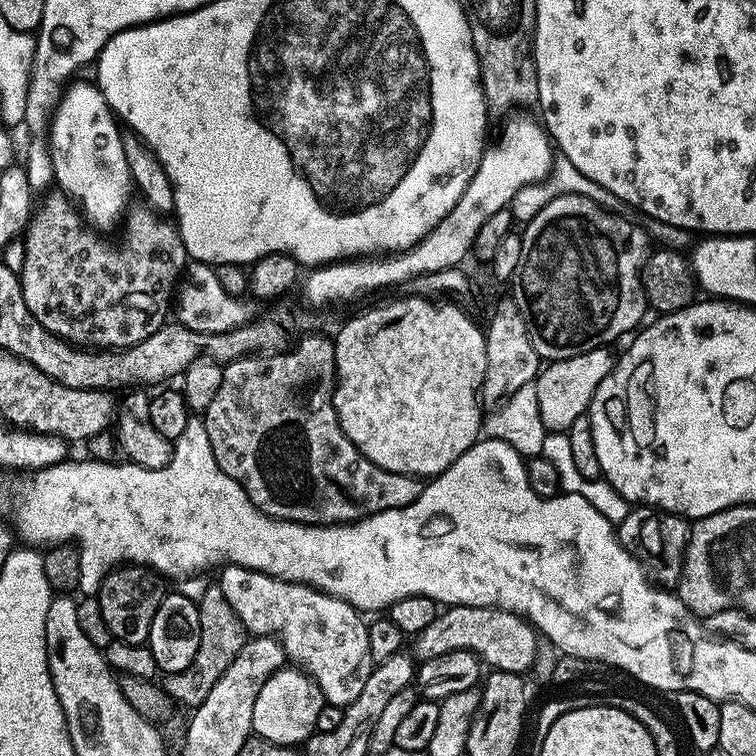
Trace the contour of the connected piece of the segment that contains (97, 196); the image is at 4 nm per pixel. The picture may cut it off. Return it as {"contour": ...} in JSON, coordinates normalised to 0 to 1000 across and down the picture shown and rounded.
{"contour":[[[91,110],[85,118],[85,127],[79,131],[79,139],[74,142],[74,152],[69,156],[66,171],[69,222],[66,228],[71,234],[71,243],[74,238],[75,246],[106,274],[104,284],[112,292],[116,290],[127,302],[143,302],[163,288],[164,279],[169,275],[169,263],[177,259],[172,220],[167,214],[164,180],[161,173],[159,175],[160,165],[148,152],[143,139],[138,136],[138,126],[126,110],[101,110]]]}

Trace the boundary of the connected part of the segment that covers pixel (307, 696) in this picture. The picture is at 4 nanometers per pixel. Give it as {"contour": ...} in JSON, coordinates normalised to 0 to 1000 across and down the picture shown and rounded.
{"contour":[[[377,881],[366,885],[360,894],[352,897],[352,902],[341,913],[341,923],[336,923],[336,950],[333,951],[333,967],[345,974],[348,979],[356,979],[364,984],[397,987],[406,980],[407,975],[418,968],[421,943],[431,930],[426,913],[407,889],[392,881]]]}

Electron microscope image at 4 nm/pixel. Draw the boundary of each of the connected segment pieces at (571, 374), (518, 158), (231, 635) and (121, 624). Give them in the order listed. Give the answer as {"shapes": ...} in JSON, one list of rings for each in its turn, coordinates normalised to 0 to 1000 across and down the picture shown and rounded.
{"shapes":[[[[804,458],[775,463],[770,468],[759,468],[759,474],[733,476],[716,485],[708,508],[717,558],[725,569],[750,569],[766,550],[776,546],[796,500],[807,495],[812,480],[810,464],[811,462]]],[[[683,153],[668,161],[656,192],[652,196],[651,192],[642,194],[632,225],[616,246],[611,262],[606,262],[601,278],[595,278],[595,283],[590,283],[590,288],[585,288],[579,299],[574,299],[574,306],[579,307],[582,333],[587,333],[587,341],[582,344],[582,360],[593,354],[607,356],[619,333],[622,339],[626,332],[632,304],[638,304],[638,294],[659,283],[659,278],[673,274],[679,269],[676,265],[692,249],[698,249],[729,230],[733,192],[724,173],[705,159],[698,153]]],[[[279,775],[267,787],[262,796],[262,828],[265,843],[262,844],[262,861],[257,865],[257,876],[246,881],[246,886],[230,889],[216,896],[214,909],[224,927],[258,934],[272,929],[272,918],[283,913],[283,902],[299,892],[299,881],[315,868],[315,860],[320,857],[325,845],[325,832],[320,817],[310,810],[310,802],[299,794],[299,786],[294,786],[290,775]]],[[[173,743],[160,746],[140,758],[138,769],[132,771],[130,792],[135,802],[135,817],[140,817],[140,828],[146,828],[146,839],[151,847],[194,852],[198,823],[204,823],[204,812],[209,812],[209,802],[220,787],[216,770],[218,771],[213,758]]]]}

